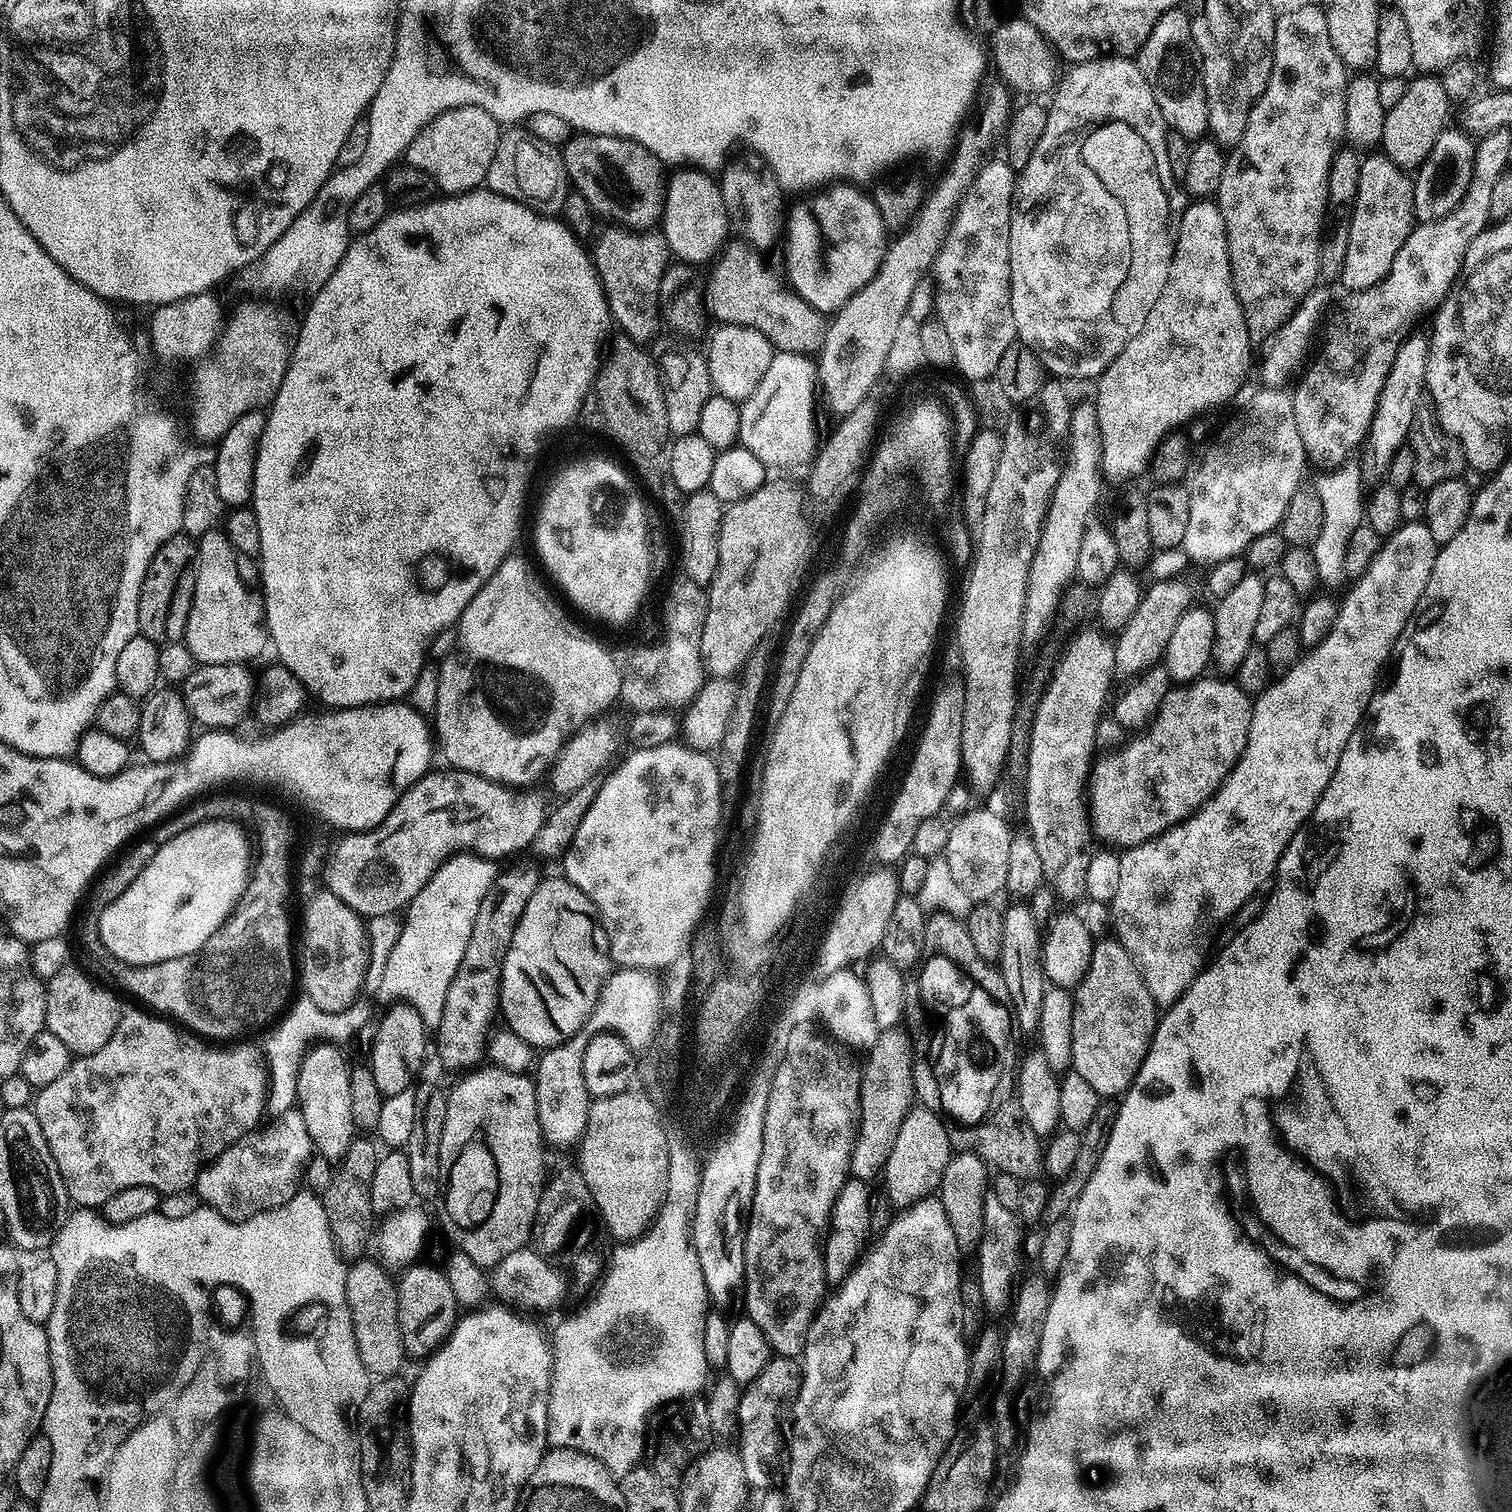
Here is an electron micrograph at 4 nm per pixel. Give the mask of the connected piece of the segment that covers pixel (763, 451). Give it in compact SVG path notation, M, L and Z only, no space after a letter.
M776 352L766 369L762 382L758 382L758 390L750 394L740 404L740 439L739 443L750 454L754 454L769 469L779 468L785 461L799 459L802 462L809 459L815 451L816 436L816 400L818 404L818 368L811 364L808 356L799 356L793 352Z

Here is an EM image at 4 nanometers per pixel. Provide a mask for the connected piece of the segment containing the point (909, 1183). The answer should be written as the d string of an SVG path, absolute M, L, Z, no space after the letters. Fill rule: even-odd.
M919 1106L909 1110L882 1171L882 1188L888 1193L889 1204L897 1209L908 1208L914 1202L933 1195L942 1182L942 1170L946 1170L946 1162L953 1154L954 1149L941 1117Z

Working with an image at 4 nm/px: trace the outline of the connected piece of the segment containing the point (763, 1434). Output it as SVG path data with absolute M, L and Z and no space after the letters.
M776 1358L769 1359L768 1365L749 1382L740 1393L738 1402L738 1451L742 1458L742 1470L746 1470L746 1482L753 1489L764 1490L769 1487L768 1479L772 1476L772 1467L776 1459L782 1456L782 1436L780 1440L780 1364Z

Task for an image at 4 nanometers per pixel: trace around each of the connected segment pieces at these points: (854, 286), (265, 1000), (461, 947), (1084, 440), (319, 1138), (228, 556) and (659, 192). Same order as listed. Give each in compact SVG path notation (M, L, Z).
M848 182L821 187L812 200L812 212L808 208L796 208L786 216L787 283L810 306L825 314L837 312L874 278L890 243L875 200L867 191L859 192L856 188L859 187Z
M256 896L256 900L248 900L248 904L237 904L232 915L211 936L207 944L194 954L170 958L157 964L124 966L119 969L121 972L117 974L116 980L130 995L137 996L145 1004L141 1004L145 1009L161 1017L171 1018L201 1037L211 1038L216 1042L232 1042L237 1038L247 1037L244 1035L255 1028L267 1029L289 1007L293 999L292 983L297 983L298 980L298 964L294 956L292 960L290 925L290 916L268 912L268 896Z
M456 853L448 861L440 864L430 881L408 904L406 918L398 934L393 917L371 917L366 926L368 933L368 966L364 975L363 991L378 998L385 1004L407 1002L415 1006L429 1031L437 1031L445 1012L446 996L469 945L474 920L482 899L496 880L498 867L493 859L475 853Z
M1091 399L1084 400L1081 404L1072 404L1066 439L1068 461L1063 461L1060 477L1054 486L1054 494L1048 503L1042 534L1038 538L1034 558L1030 562L1026 586L1024 636L1033 642L1039 641L1047 633L1053 615L1059 607L1061 593L1073 583L1078 562L1078 546L1082 544L1082 534L1088 528L1092 511L1100 500L1102 438L1098 430L1098 410Z
M316 1042L305 1052L298 1070L296 1104L306 1122L313 1149L333 1162L346 1154L350 1142L357 1135L354 1114L350 1110L350 1074L352 1068L344 1057L343 1047L332 1042Z
M223 530L207 532L196 545L194 598L182 643L189 648L197 665L247 665L248 660L262 655L264 647L269 647L257 561L242 554Z
M581 132L569 135L562 146L562 155L571 187L588 203L597 217L605 216L608 222L633 230L648 230L661 223L664 215L666 168L655 154L646 150L646 146L621 136L595 136Z

